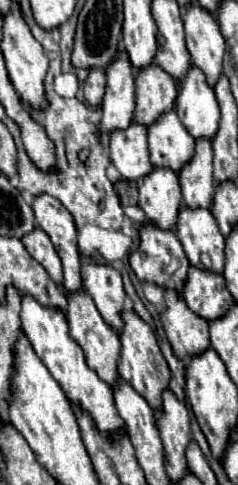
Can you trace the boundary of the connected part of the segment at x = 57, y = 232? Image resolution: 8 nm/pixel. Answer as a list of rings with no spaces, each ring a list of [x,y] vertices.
[[[48,194],[34,196],[32,210],[38,226],[52,238],[52,244],[58,250],[64,266],[64,290],[76,290],[76,286],[82,286],[82,270],[76,244],[76,224],[72,214]]]

